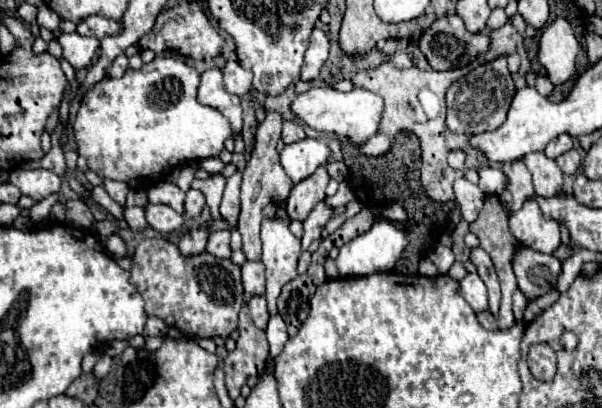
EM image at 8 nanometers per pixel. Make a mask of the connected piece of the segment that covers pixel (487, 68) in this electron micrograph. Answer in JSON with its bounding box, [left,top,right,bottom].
[447,55,515,133]

